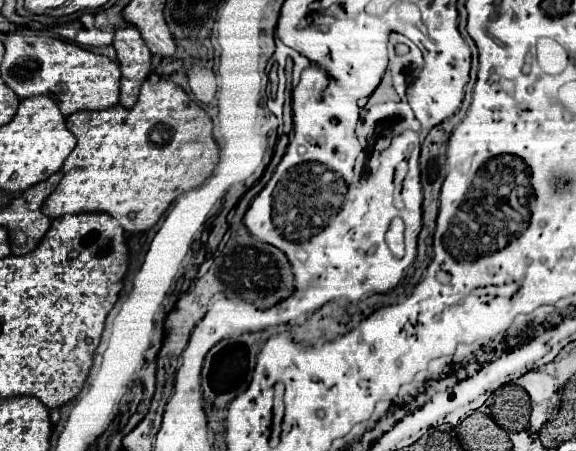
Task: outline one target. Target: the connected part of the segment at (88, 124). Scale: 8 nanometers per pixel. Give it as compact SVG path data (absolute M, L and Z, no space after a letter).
M160 79L158 83L146 81L132 109L114 105L102 111L78 111L66 117L66 127L74 133L78 143L64 161L58 187L42 205L42 213L50 219L66 213L108 213L122 225L124 231L144 233L160 221L164 211L180 193L198 187L218 165L218 145L212 137L210 115L178 85L166 79Z

